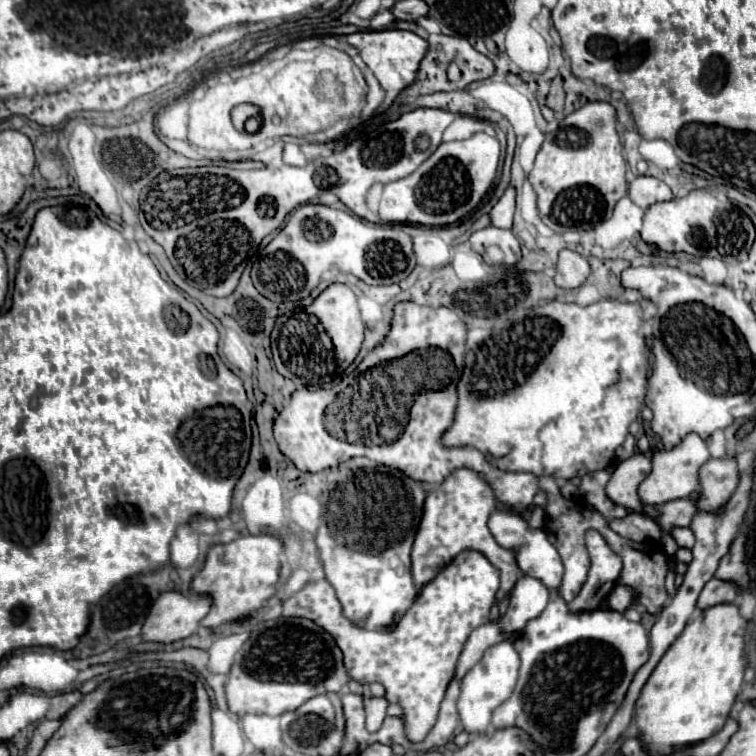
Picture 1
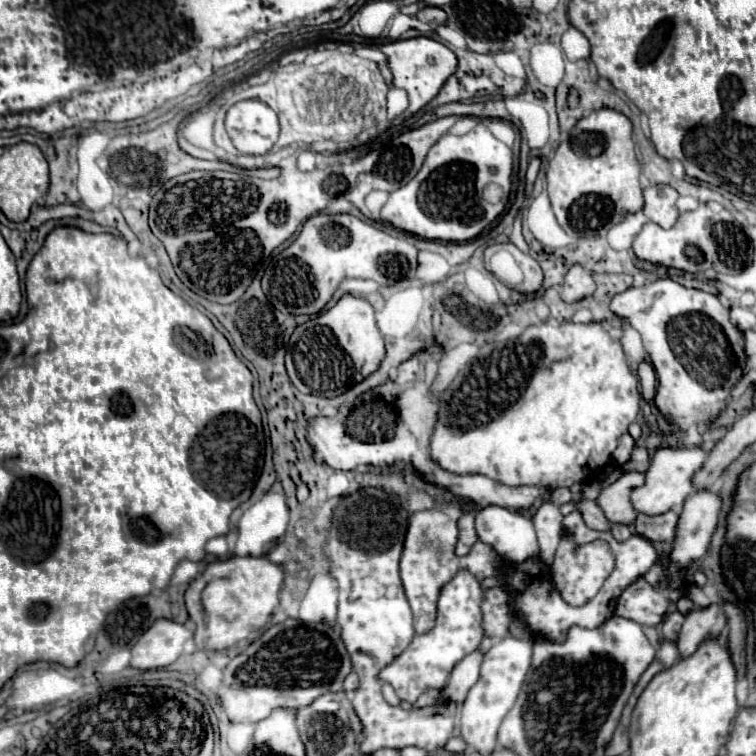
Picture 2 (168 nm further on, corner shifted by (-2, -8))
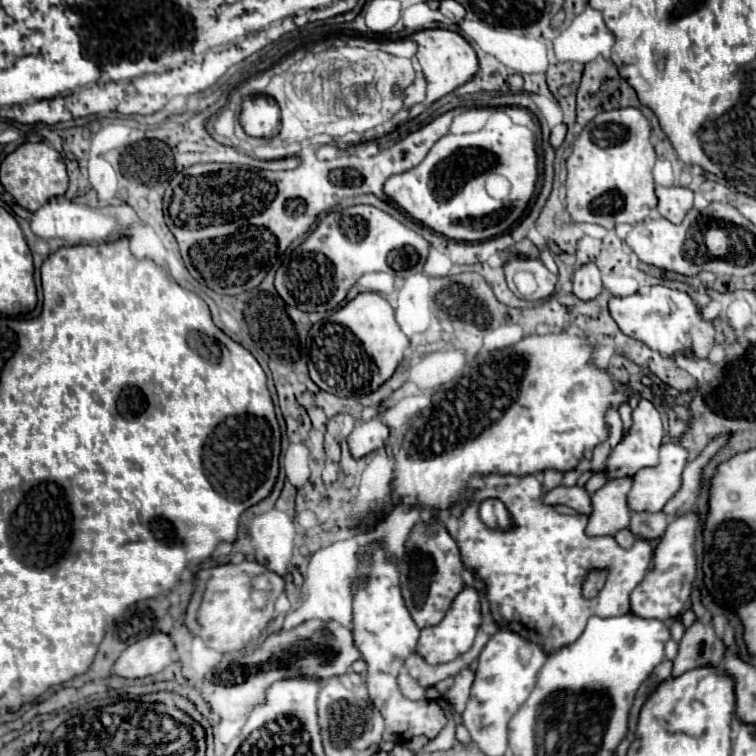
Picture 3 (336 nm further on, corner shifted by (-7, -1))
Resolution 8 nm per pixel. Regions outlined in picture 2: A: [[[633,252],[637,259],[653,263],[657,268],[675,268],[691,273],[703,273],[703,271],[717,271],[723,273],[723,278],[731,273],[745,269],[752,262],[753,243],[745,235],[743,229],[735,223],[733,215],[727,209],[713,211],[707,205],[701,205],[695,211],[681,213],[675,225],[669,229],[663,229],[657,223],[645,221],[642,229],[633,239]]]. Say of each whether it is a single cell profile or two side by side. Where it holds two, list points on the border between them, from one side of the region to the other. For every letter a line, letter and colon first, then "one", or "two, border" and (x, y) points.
A: one

